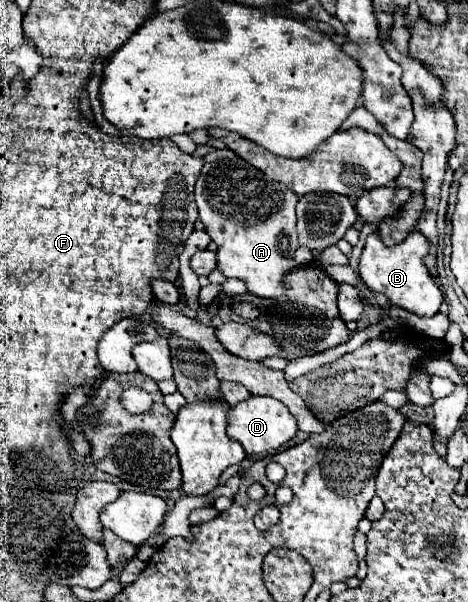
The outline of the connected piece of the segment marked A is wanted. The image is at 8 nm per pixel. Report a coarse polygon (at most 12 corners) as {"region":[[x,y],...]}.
{"region":[[229,148],[195,186],[217,268],[259,298],[297,268],[297,196]]}

